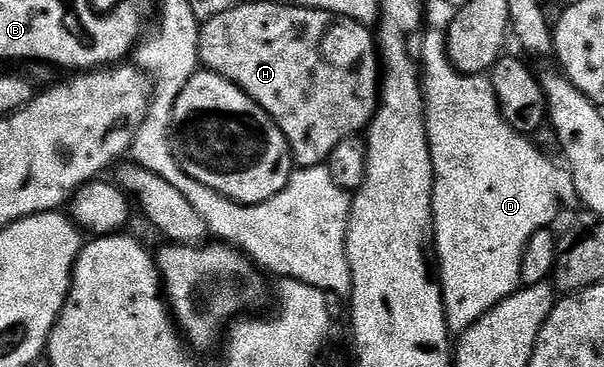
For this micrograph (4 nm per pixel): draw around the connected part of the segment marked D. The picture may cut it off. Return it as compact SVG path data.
M427 29L421 35L422 38L422 58L420 54L420 73L422 76L422 98L426 101L426 135L430 145L430 155L434 165L434 240L433 249L436 251L436 273L438 280L442 284L442 299L444 300L444 312L446 313L446 323L450 329L451 335L460 336L476 320L483 318L488 311L496 308L508 296L512 296L522 286L522 277L520 276L520 264L524 256L524 248L528 240L536 232L553 227L554 221L565 212L569 206L577 207L579 205L576 184L572 180L569 169L565 165L557 166L553 157L547 157L537 147L533 145L527 135L516 132L504 120L504 116L498 107L498 101L494 95L494 89L490 83L489 77L480 74L461 74L446 54L446 35L441 29Z

